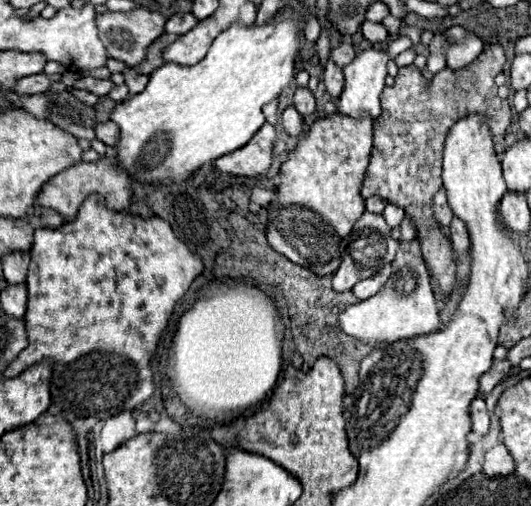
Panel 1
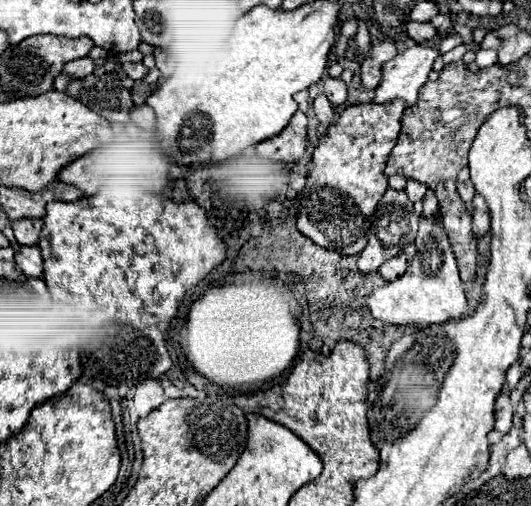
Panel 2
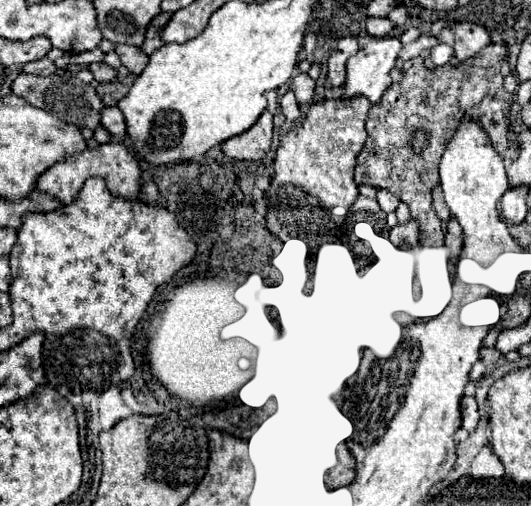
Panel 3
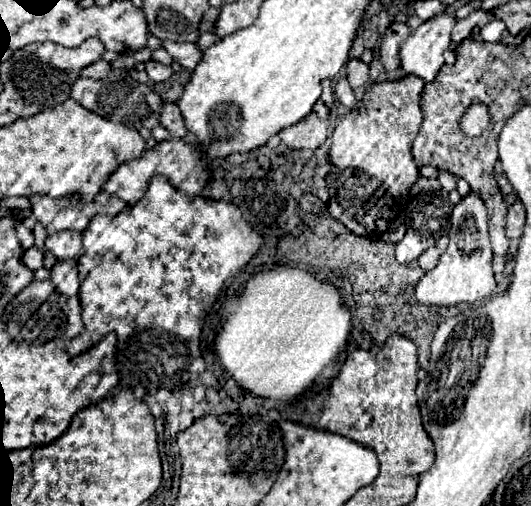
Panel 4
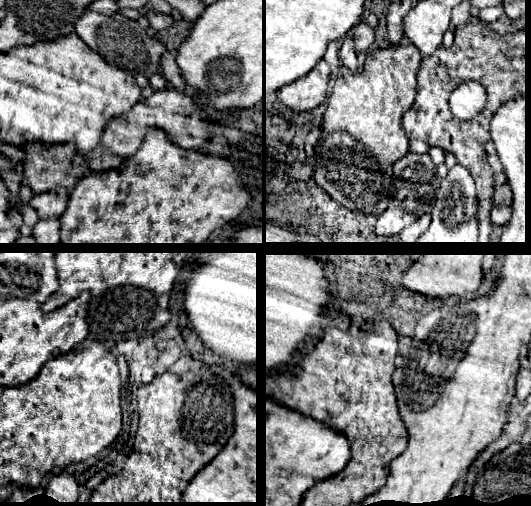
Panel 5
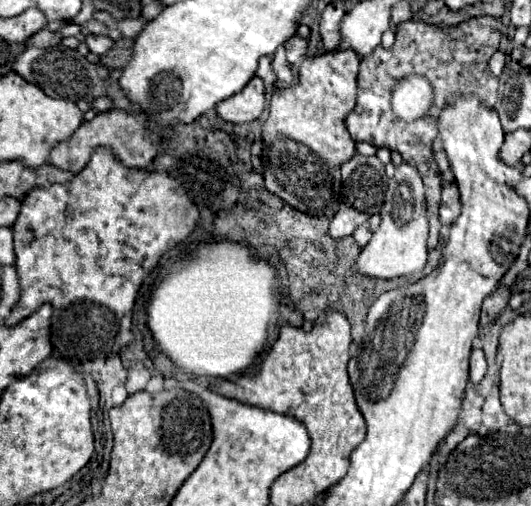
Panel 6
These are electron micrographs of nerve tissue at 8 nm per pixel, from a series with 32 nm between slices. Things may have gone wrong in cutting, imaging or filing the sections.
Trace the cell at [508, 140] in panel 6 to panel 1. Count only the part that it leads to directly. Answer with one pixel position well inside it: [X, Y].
[514, 212]

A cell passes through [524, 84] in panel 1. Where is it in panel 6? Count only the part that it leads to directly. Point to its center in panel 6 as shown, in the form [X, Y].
[522, 11]

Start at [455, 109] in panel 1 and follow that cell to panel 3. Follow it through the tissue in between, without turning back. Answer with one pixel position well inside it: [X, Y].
[438, 99]

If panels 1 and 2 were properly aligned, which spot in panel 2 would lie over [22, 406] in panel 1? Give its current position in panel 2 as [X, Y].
[53, 373]

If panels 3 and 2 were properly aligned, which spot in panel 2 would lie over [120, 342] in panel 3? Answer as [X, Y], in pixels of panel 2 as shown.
[155, 339]

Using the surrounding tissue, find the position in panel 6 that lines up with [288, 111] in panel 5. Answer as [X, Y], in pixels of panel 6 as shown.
[229, 125]

